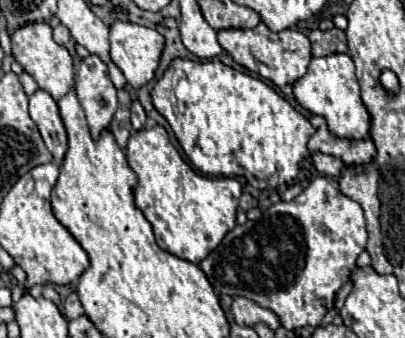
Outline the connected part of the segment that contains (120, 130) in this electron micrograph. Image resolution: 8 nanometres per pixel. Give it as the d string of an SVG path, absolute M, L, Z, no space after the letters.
M118 90L118 112L114 114L114 120L110 124L110 132L114 134L120 148L126 148L130 130L132 130L132 124L130 124L130 94L126 90Z

